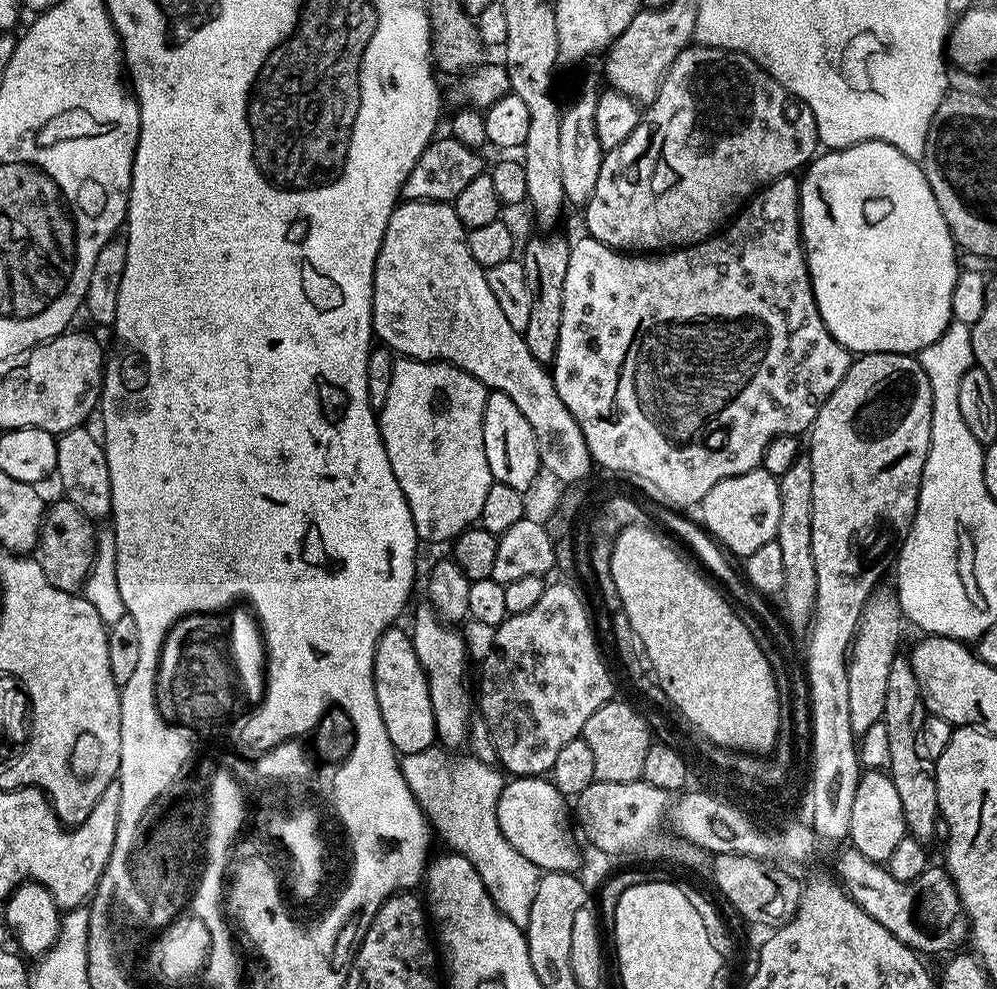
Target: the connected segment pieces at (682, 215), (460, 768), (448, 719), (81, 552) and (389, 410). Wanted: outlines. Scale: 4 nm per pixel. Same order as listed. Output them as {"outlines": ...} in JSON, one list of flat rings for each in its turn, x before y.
{"outlines":[[[689,46,682,50,682,54,678,54,678,58,674,58,658,94,652,99,651,104,643,109,638,126,632,131,630,138,626,138,626,142,622,142,614,150,603,153,598,182,595,183,594,192,590,195,588,203,582,208,584,224,588,227,585,228,587,235,602,242,607,248,617,249,624,254,660,254,665,250,689,248,691,244,700,244,709,236,721,231,743,209,746,201,755,196,764,185,780,176,803,169,817,152,816,123,810,106,806,106,806,102,799,100,789,88,782,86,782,82,768,75,757,60,751,60,745,52]],[[430,746,426,750,417,752,405,752,399,757,402,778,406,780,406,786,410,788,410,794,416,800,416,805,428,817,429,825,434,829,435,835,440,836,449,844,451,851,457,856,466,858,474,870,478,870,478,878,482,878,482,886,490,894,490,898,498,906,506,918,510,918,515,925,524,928,529,924,530,906,534,906,534,890,538,890,542,870,530,862,530,858,522,858,510,842,502,834,498,826,498,802,506,783,506,776,495,763,487,764,477,756,465,754,449,754,443,747]],[[425,606,412,616,410,639,414,642,416,662,422,665,424,674,428,676,427,687,430,690,430,706,434,710,435,735,439,739,441,736,449,749,456,750,459,744,463,745,468,739,474,704,468,701,468,688,464,685,464,675,468,672,468,648,463,638,452,628,455,627,449,626,431,607]],[[63,498,57,500,57,504,53,508,51,505,44,513,44,522,40,526,38,559,50,586,63,592,76,594,83,589,92,569,92,563,96,557,98,528,91,518,78,510,78,506,74,506]],[[397,359,397,364,392,368,392,377,388,380,388,393,384,396,384,405,378,408,378,423,380,436,384,439,384,449,388,455,390,466,394,470,394,478,398,478,398,486,410,506,410,514,414,522,417,541,429,540,432,544,440,544,443,540,455,541,456,537,466,528,473,527,479,521,482,514,482,502,486,502,486,490,490,490,493,478,490,474,490,466,486,462,484,443,482,442,482,418,484,407,488,401,488,392,474,379,469,372,447,362,429,362,426,360]]]}

